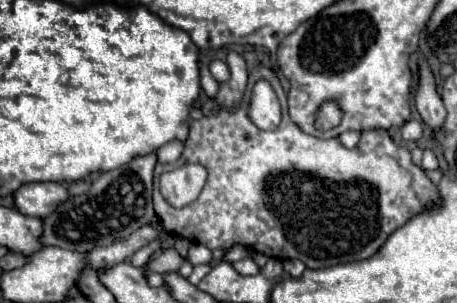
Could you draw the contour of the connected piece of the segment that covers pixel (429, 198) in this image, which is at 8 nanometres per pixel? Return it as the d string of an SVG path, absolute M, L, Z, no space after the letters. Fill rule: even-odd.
M271 68L251 70L247 92L251 92L251 86L263 78L269 80L269 84L273 84L273 90L277 92L283 110L283 120L277 130L273 132L259 130L249 120L249 98L245 98L235 112L221 110L213 118L205 116L201 120L195 120L191 124L189 140L185 144L181 158L167 166L157 164L153 204L159 220L163 222L169 234L183 236L189 242L205 244L211 250L215 248L227 250L233 244L241 244L279 260L287 258L303 260L307 268L329 268L337 264L367 260L369 256L373 256L373 252L377 252L377 248L381 248L381 244L385 244L385 240L397 228L401 228L401 224L405 224L405 220L417 216L417 212L421 212L425 204L437 204L437 186L427 178L423 168L411 162L409 150L393 144L385 130L363 132L357 148L353 150L343 148L337 138L321 140L309 136L291 122L287 114L287 96ZM193 162L199 162L201 166L207 168L209 172L207 186L193 204L173 208L169 202L165 202L165 198L159 192L159 176L169 168L179 168L183 164Z

